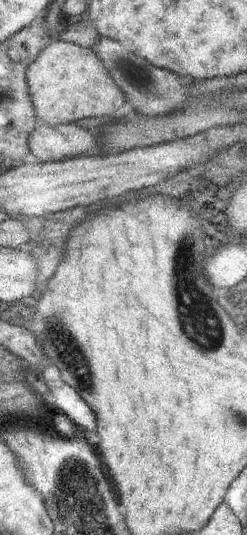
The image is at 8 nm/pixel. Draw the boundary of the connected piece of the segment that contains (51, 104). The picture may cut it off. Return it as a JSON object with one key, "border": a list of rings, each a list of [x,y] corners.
{"border":[[[52,40],[28,66],[26,82],[37,122],[48,126],[70,125],[84,118],[114,117],[127,110],[126,94],[110,78],[92,48]]]}

